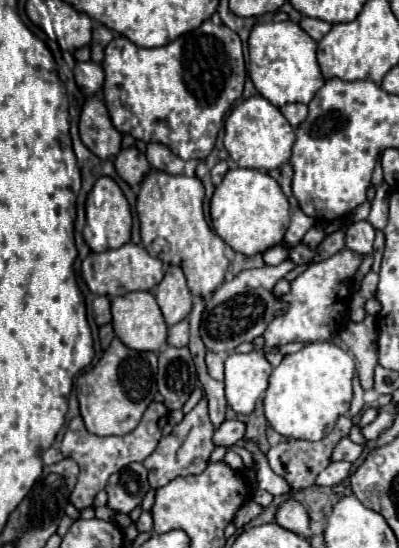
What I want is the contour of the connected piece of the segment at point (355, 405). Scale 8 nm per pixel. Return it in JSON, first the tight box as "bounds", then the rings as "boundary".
{"bounds":[350,377,364,417],"boundary":[[[354,377],[352,383],[354,383],[354,399],[352,399],[352,405],[350,405],[350,415],[354,417],[362,409],[362,405],[364,405],[364,401],[362,401],[362,393],[364,391],[362,391],[362,387],[358,383],[358,377]]]}

